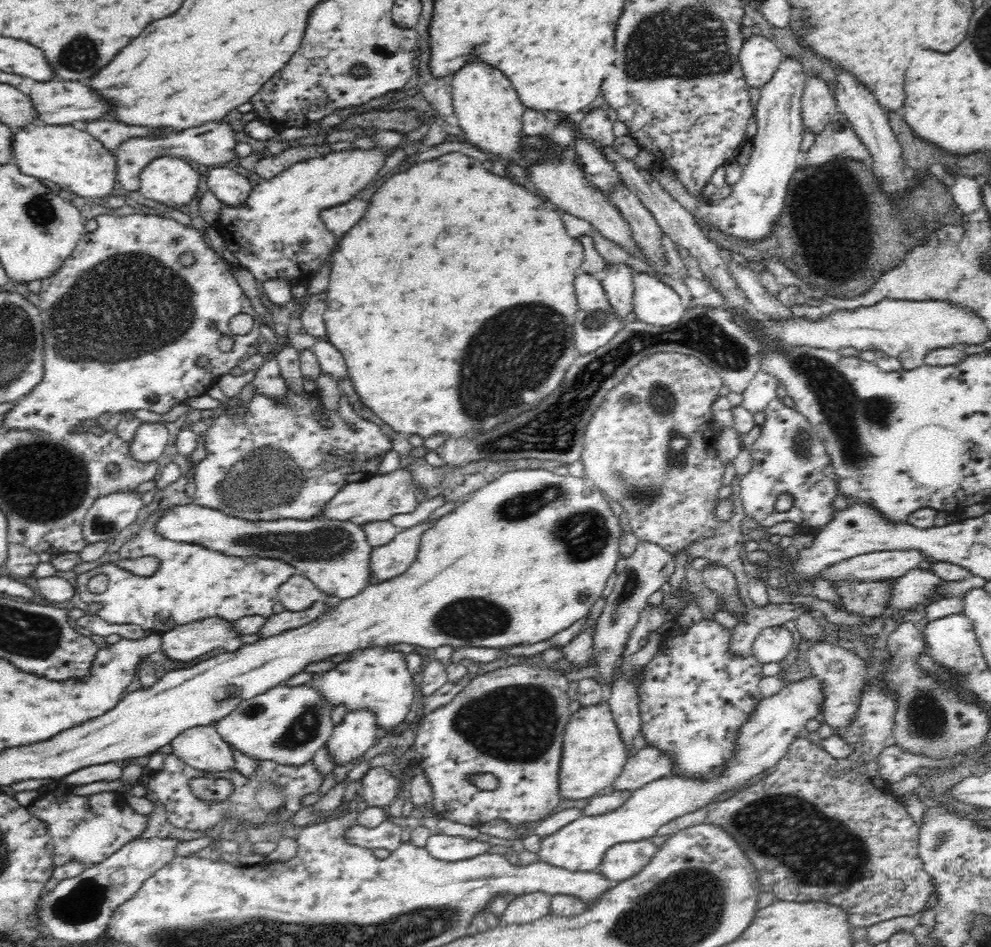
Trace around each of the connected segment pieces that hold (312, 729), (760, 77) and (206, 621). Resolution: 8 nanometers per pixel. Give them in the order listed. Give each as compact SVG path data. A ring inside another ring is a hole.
M291 684L276 687L267 695L246 700L227 719L214 724L224 740L248 753L251 757L272 759L284 764L302 764L315 756L336 728L334 703L318 684Z
M748 31L739 57L749 86L760 88L771 78L783 56L774 40Z
M215 614L198 620L192 620L192 622L187 622L186 624L176 625L174 628L159 635L159 639L158 646L172 660L186 662L198 658L198 656L216 652L216 650L224 650L226 653L235 651L244 644L244 633L236 627L234 621L220 614Z

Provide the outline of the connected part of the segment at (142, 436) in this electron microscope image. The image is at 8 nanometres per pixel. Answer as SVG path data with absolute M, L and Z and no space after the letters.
M144 422L140 424L132 442L132 452L136 459L143 461L161 459L170 442L167 423Z

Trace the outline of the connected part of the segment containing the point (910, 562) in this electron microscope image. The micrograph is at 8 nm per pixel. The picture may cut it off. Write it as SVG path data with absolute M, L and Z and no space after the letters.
M918 547L872 551L842 560L824 572L831 580L836 577L856 576L863 580L877 577L902 577L922 566L924 560L931 560L926 551Z

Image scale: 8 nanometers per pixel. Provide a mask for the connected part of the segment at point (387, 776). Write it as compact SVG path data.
M374 768L366 773L364 793L359 801L369 807L391 806L398 796L400 780L384 768Z

